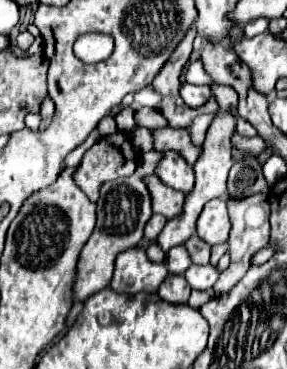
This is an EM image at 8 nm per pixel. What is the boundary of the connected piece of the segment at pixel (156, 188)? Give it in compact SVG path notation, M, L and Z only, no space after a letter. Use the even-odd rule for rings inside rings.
M154 174L146 178L146 186L148 186L150 194L152 194L152 212L154 214L162 214L168 220L172 220L174 216L182 214L184 200L186 200L186 196L182 192L178 192L174 188L168 188Z

